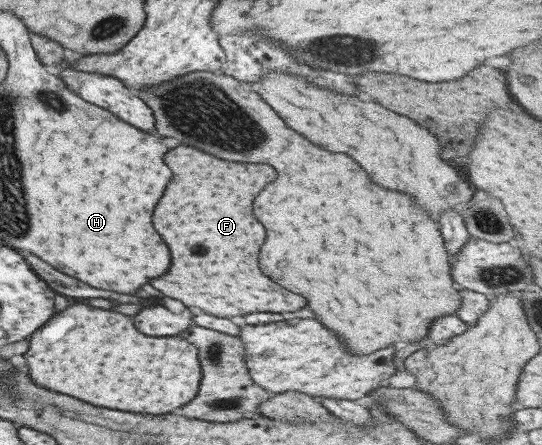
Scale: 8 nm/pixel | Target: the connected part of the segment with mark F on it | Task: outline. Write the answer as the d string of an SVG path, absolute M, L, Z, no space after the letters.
M176 146L164 154L164 164L172 170L172 178L168 188L160 196L158 204L154 206L152 226L166 242L172 262L164 276L150 280L148 284L162 292L168 298L180 300L184 306L196 306L202 312L208 312L218 318L228 316L244 316L250 312L294 312L306 306L302 296L296 296L272 280L268 280L256 264L256 256L260 244L264 242L264 228L252 216L252 200L254 196L276 178L272 168L266 164L236 164L218 160L208 156L190 146Z

